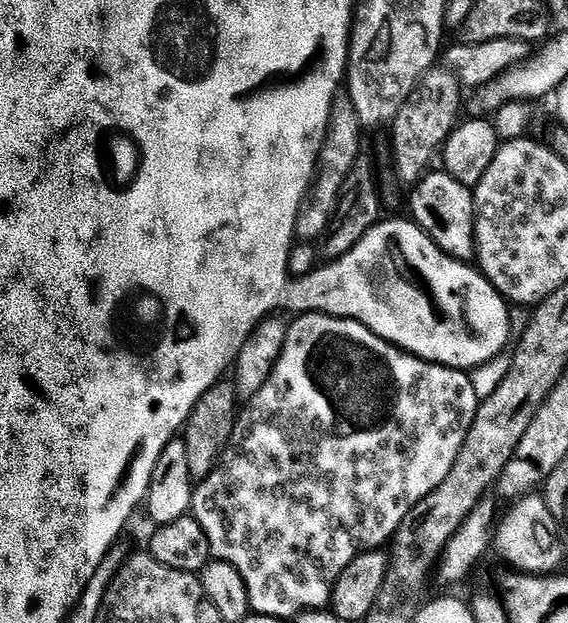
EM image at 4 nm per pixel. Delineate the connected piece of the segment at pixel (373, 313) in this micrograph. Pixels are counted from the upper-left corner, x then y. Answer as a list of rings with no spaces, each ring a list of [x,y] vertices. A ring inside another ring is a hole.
[[[409,218],[385,219],[375,223],[351,251],[344,253],[344,257],[327,262],[327,267],[315,267],[311,275],[301,276],[300,283],[310,294],[305,310],[356,321],[401,351],[442,367],[475,369],[501,356],[510,339],[511,311],[502,294],[477,266],[444,254],[417,223]]]

